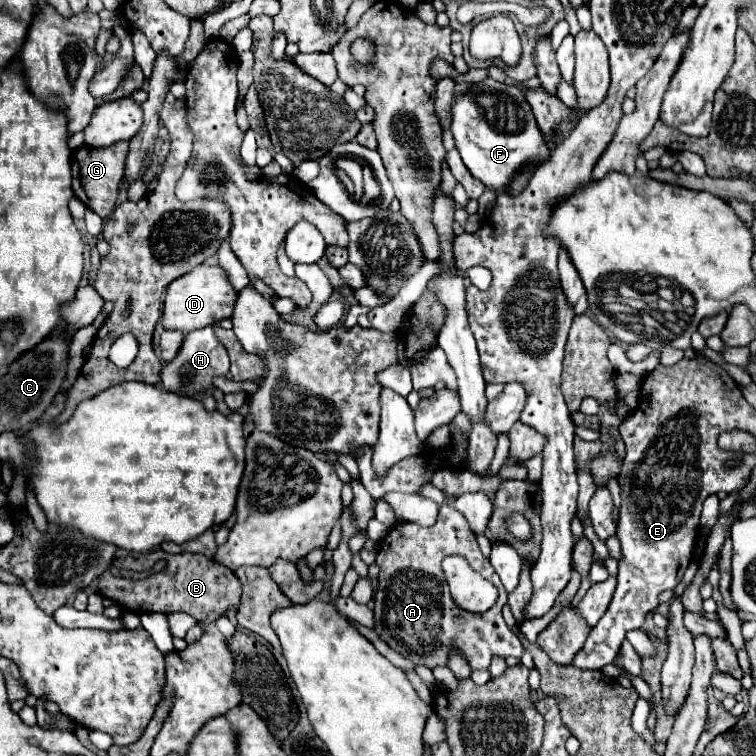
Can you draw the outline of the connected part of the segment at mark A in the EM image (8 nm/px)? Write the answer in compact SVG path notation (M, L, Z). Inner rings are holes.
M446 495L446 503L440 505L438 519L432 527L398 521L380 541L380 549L376 555L380 575L374 597L374 631L396 653L414 661L414 665L426 665L430 669L446 667L450 653L460 653L466 657L472 669L484 671L488 669L494 655L512 655L520 659L524 649L502 617L502 607L508 601L506 589L504 585L500 585L500 577L496 575L494 567L482 557L476 535L468 527L468 521L456 509L452 509L450 501L456 501L456 497ZM448 555L466 557L468 565L474 571L478 571L484 579L492 581L498 587L500 597L492 609L484 613L464 613L464 609L456 609L442 571L442 561Z

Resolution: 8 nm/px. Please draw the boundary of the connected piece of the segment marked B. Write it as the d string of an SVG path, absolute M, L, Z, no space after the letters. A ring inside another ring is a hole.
M194 553L166 555L166 561L168 561L168 567L164 571L154 573L152 577L142 581L114 577L110 571L104 571L98 579L98 593L102 597L112 599L124 611L132 611L132 613L184 611L198 621L206 619L208 613L226 615L230 609L238 609L242 585L240 585L240 579L230 569L222 567L214 559L208 559L204 555L194 555Z

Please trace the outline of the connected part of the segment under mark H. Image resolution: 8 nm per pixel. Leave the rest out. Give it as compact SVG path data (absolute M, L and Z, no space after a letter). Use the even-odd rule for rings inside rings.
M206 327L206 329L186 333L186 337L182 341L182 349L178 349L178 353L172 361L162 365L160 383L170 393L178 393L184 397L196 397L196 395L208 393L212 387L212 379L226 375L228 371L230 371L228 353L226 353L224 345L214 337L212 329Z

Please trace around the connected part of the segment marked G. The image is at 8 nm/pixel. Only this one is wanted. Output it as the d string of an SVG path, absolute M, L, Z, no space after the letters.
M116 143L104 149L92 149L88 145L80 147L72 155L72 189L74 195L94 213L98 213L102 219L108 219L110 213L116 207L118 199L118 183L122 181L124 175L124 159L128 153L128 143Z

